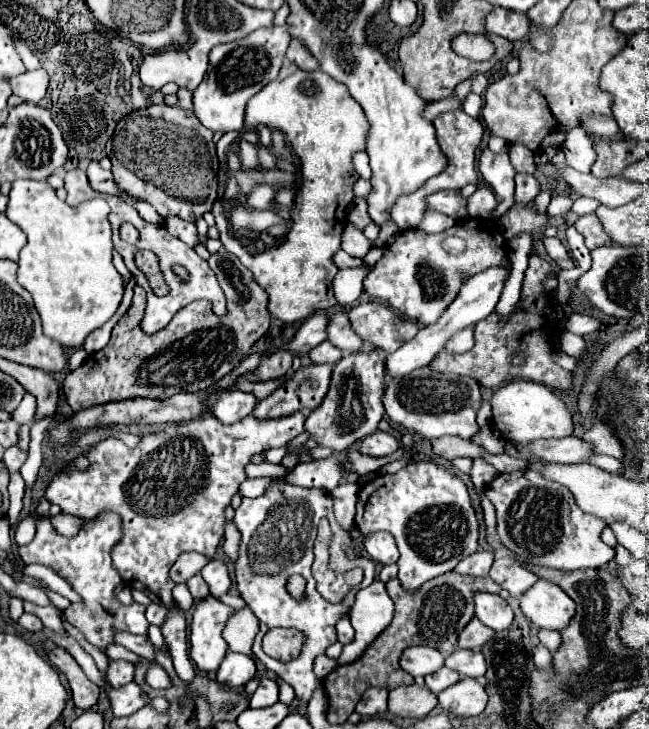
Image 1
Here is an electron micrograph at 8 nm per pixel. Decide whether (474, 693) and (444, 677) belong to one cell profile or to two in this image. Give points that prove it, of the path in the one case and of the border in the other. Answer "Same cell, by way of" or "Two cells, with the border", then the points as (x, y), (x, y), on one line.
Two cells, with the border (437, 695), (440, 692), (442, 692), (442, 690), (445, 690), (446, 688), (452, 686), (452, 684), (456, 684), (458, 680), (461, 680), (461, 677)

